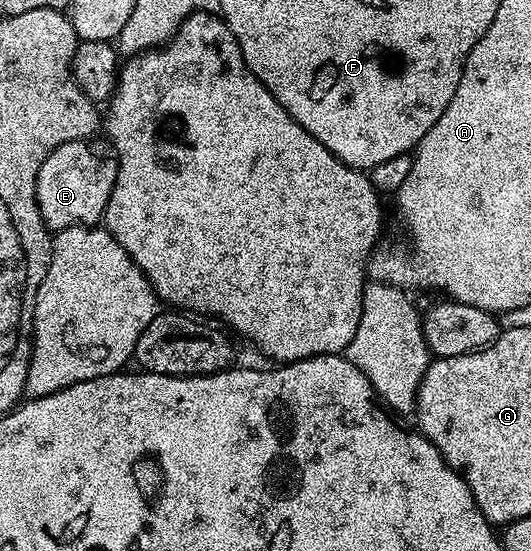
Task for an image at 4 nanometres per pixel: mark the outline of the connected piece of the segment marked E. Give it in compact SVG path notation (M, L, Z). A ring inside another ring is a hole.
M66 141L51 149L47 161L39 165L35 197L49 232L56 233L68 227L96 227L104 220L117 176L117 156L104 142L97 142Z

